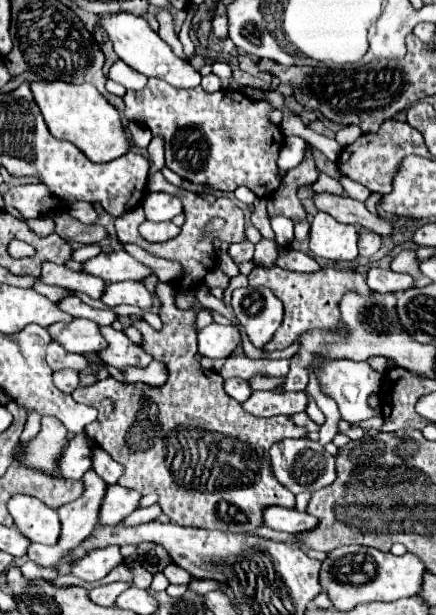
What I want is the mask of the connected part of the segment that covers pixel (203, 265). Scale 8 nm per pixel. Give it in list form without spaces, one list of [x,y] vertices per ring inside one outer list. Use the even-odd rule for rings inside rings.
[[[160,171],[154,173],[152,177],[162,177],[162,191],[180,197],[180,201],[184,203],[186,223],[182,225],[180,235],[166,241],[166,243],[150,243],[150,241],[142,239],[140,233],[138,233],[138,225],[143,223],[146,218],[141,206],[126,211],[124,215],[120,215],[116,219],[116,233],[118,233],[118,241],[122,245],[124,243],[134,243],[134,245],[142,247],[144,251],[148,251],[154,257],[164,257],[164,259],[170,259],[170,261],[178,261],[182,265],[182,277],[180,279],[168,281],[168,283],[164,283],[164,281],[156,283],[154,293],[160,299],[158,315],[162,319],[162,329],[156,331],[144,319],[134,319],[132,321],[132,325],[142,333],[142,343],[140,343],[142,349],[154,361],[160,361],[160,363],[166,365],[168,379],[166,379],[164,385],[152,387],[152,385],[146,385],[146,383],[122,383],[122,381],[116,381],[110,375],[102,381],[96,381],[90,387],[76,387],[72,397],[74,397],[76,403],[92,405],[92,407],[98,409],[96,421],[88,423],[88,427],[84,431],[98,447],[102,447],[106,453],[112,455],[112,459],[116,459],[118,463],[122,463],[126,467],[124,475],[118,479],[120,485],[136,489],[140,495],[156,493],[158,503],[162,507],[162,513],[166,513],[178,525],[232,531],[232,533],[250,533],[250,531],[254,531],[256,527],[262,525],[262,509],[264,507],[268,507],[268,505],[294,507],[294,495],[286,487],[280,487],[280,483],[272,475],[268,449],[274,443],[278,443],[286,437],[296,437],[296,439],[306,437],[306,429],[296,427],[292,423],[292,419],[284,417],[284,415],[256,417],[256,415],[250,415],[248,411],[244,411],[242,405],[236,403],[236,399],[232,399],[224,391],[224,387],[222,387],[224,379],[216,371],[204,369],[194,359],[194,355],[196,355],[196,311],[176,307],[178,293],[196,289],[204,281],[204,277],[208,273],[208,267],[210,269],[216,267],[216,263],[214,263],[216,261],[216,251],[214,251],[212,241],[202,241],[204,223],[208,223],[212,217],[226,217],[226,227],[214,237],[218,237],[220,241],[236,241],[236,243],[246,241],[242,209],[230,197],[218,197],[210,203],[206,199],[206,195],[184,191],[184,189],[168,183]]]

